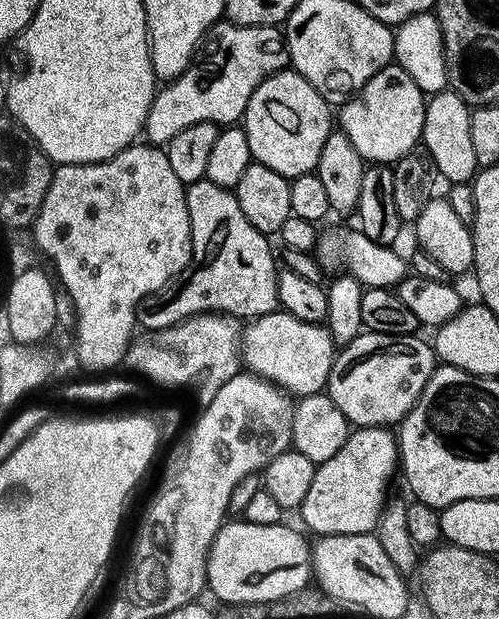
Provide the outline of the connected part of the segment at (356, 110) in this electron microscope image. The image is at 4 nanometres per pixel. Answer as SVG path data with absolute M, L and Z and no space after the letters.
M395 62L378 70L351 98L338 108L338 128L350 138L354 150L368 164L392 166L421 143L422 122L426 118L426 93Z

